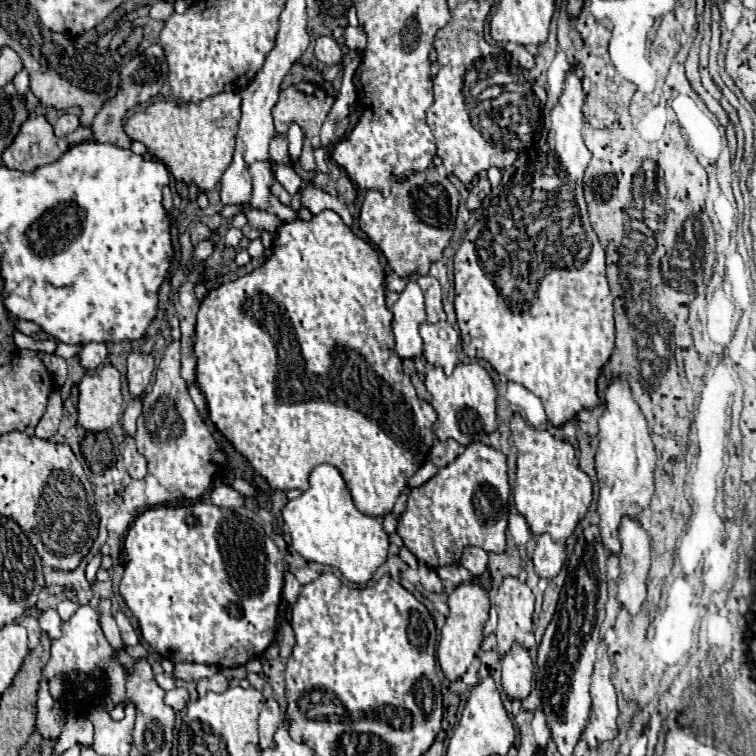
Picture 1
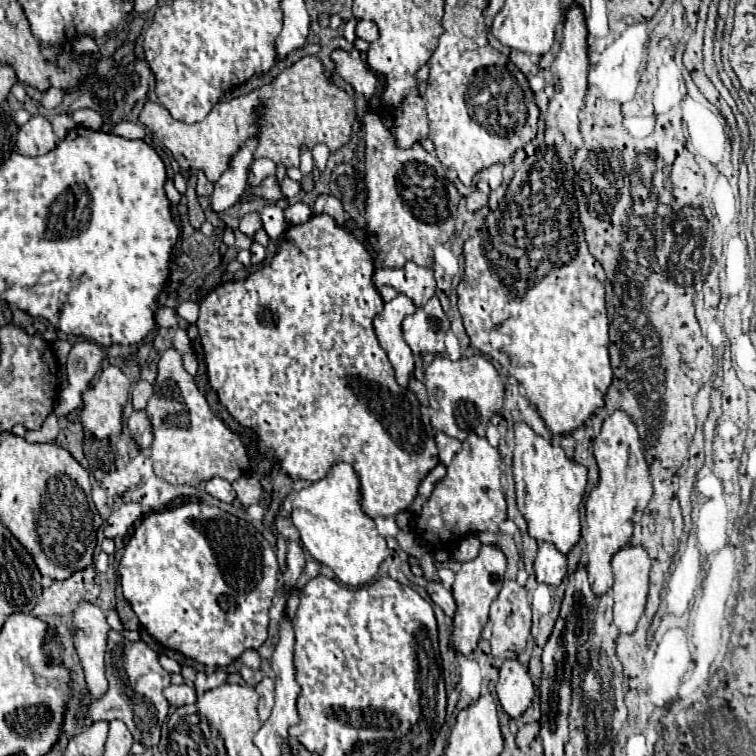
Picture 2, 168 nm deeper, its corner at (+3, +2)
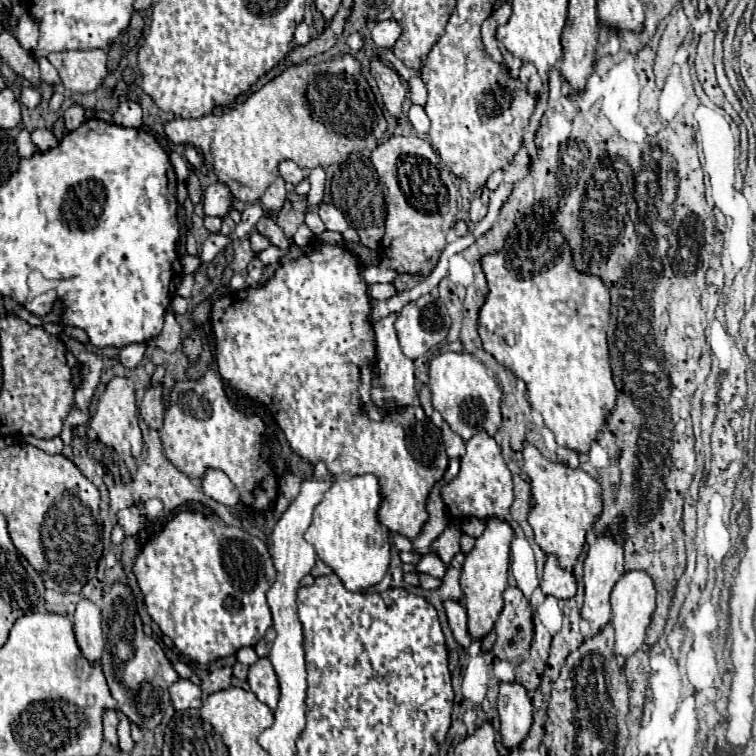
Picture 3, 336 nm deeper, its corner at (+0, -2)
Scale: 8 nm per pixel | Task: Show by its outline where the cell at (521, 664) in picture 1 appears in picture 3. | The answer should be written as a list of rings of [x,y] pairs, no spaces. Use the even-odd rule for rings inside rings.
[[[500,683],[498,713],[502,745],[506,749],[518,747],[526,739],[532,725],[532,701],[520,683]]]

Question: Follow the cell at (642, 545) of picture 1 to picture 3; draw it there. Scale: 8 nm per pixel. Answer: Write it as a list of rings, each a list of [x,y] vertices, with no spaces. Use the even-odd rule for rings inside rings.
[[[644,571],[624,573],[610,595],[610,607],[612,607],[612,627],[616,631],[614,653],[622,655],[626,659],[642,647],[646,629],[648,629],[652,613],[656,609],[656,589],[654,589],[654,583],[648,577],[648,573],[644,573]]]

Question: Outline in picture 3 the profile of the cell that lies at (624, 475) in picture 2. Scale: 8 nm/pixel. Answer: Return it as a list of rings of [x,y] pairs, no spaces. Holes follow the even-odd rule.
[[[602,535],[596,537],[596,541],[590,545],[588,549],[588,557],[584,561],[584,585],[586,585],[586,593],[584,593],[584,607],[582,607],[582,619],[590,623],[590,635],[594,637],[596,633],[600,633],[600,629],[604,629],[610,619],[610,593],[616,585],[616,581],[624,575],[624,549],[622,545],[610,535]]]

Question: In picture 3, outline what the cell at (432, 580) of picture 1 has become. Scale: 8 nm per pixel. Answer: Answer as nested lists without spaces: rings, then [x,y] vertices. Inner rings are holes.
[[[448,601],[446,607],[446,615],[448,615],[448,623],[452,627],[452,633],[454,633],[454,639],[458,641],[460,647],[468,649],[470,643],[472,643],[472,637],[468,633],[468,625],[466,625],[466,609],[462,605],[456,605],[454,601]]]

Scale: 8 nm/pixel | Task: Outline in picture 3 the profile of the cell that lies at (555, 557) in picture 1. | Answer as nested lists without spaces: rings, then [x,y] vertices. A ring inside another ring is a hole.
[[[548,555],[544,565],[544,577],[540,583],[540,589],[546,595],[552,595],[556,599],[570,599],[576,595],[576,579],[570,571],[560,569],[556,557]]]

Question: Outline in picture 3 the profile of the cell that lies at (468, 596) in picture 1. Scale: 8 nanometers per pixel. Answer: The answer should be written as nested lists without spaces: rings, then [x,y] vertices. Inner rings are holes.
[[[488,519],[484,533],[476,539],[474,549],[466,555],[466,561],[462,565],[460,585],[466,597],[466,611],[468,611],[468,629],[472,633],[472,639],[482,639],[488,635],[494,627],[494,621],[498,619],[504,599],[502,593],[508,587],[508,567],[510,567],[510,543],[514,539],[514,531],[508,521],[502,519]]]

